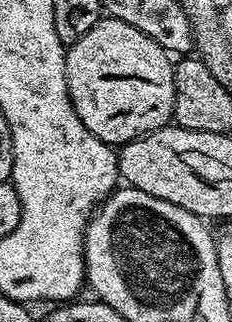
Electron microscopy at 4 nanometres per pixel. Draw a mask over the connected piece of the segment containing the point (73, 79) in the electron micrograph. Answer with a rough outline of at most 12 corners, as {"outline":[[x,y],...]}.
{"outline":[[102,17],[65,52],[76,119],[110,145],[170,126],[170,52]]}

